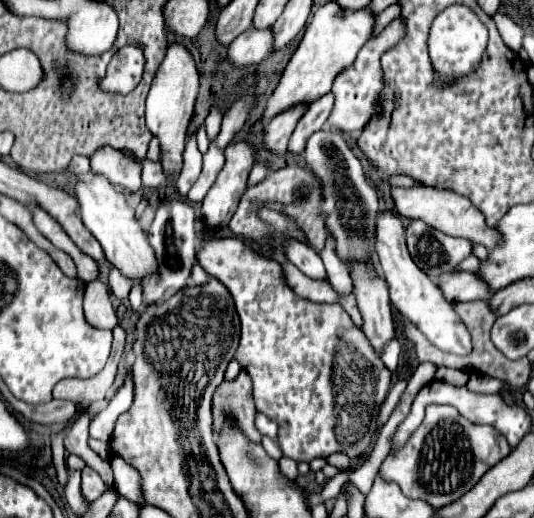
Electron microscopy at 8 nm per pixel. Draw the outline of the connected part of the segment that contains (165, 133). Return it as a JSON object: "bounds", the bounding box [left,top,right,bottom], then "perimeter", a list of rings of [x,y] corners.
{"bounds":[147,43,199,177],"perimeter":[[[173,43],[167,49],[167,55],[153,79],[149,97],[147,97],[147,127],[153,135],[159,137],[161,141],[161,165],[167,173],[173,173],[175,177],[181,171],[181,153],[185,147],[185,135],[187,135],[187,125],[193,115],[195,99],[199,91],[199,71],[195,65],[195,59],[191,51],[183,43]]]}

